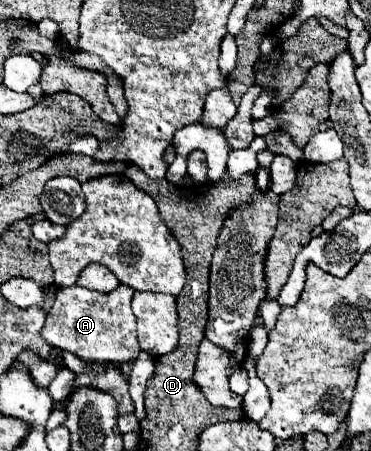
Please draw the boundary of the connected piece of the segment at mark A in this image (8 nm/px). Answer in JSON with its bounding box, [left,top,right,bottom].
[43,283,141,365]

